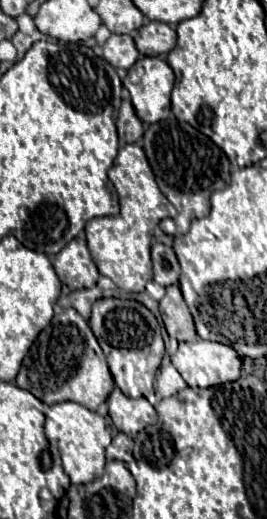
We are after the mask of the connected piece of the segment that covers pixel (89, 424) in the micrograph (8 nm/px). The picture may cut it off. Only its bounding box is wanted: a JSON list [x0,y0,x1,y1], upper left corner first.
[44,401,112,485]

